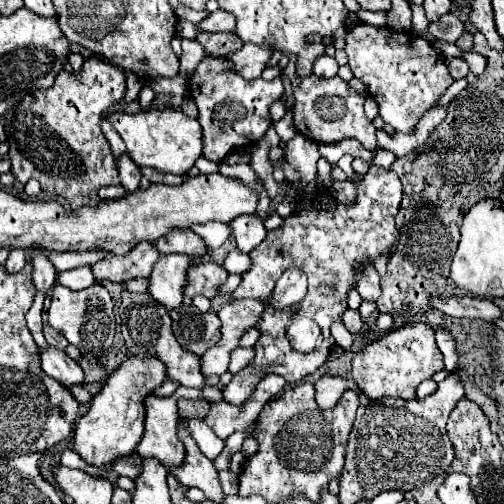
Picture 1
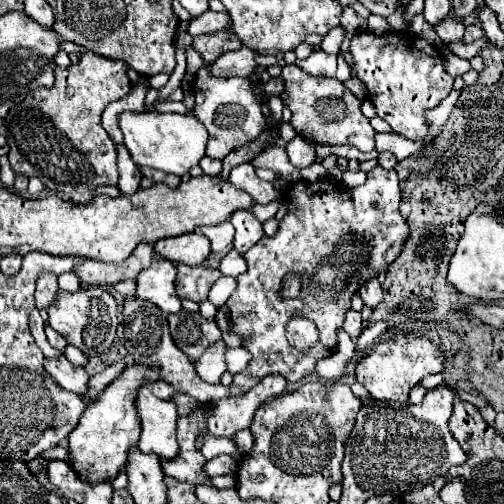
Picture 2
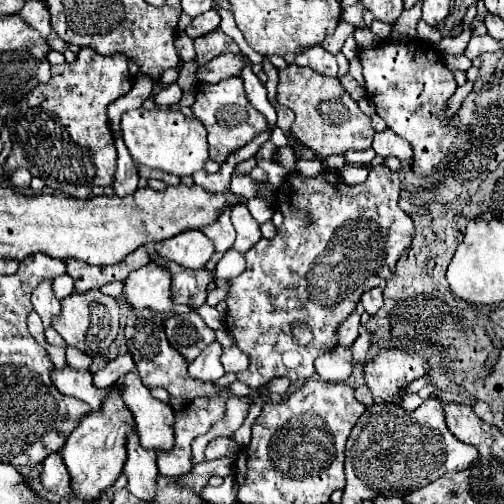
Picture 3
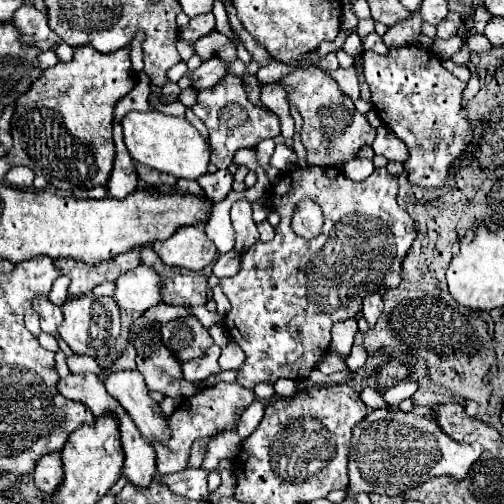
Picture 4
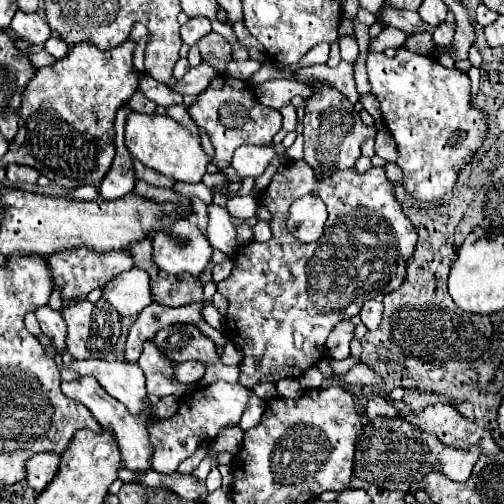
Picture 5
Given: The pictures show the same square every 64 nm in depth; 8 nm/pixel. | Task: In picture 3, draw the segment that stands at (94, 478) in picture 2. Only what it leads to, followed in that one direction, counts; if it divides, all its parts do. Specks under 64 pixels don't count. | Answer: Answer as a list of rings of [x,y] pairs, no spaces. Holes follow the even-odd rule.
[[[110,392],[108,400],[104,400],[104,408],[100,408],[100,412],[90,412],[88,416],[84,416],[78,428],[72,430],[62,448],[62,458],[68,468],[72,492],[76,492],[76,498],[84,502],[96,500],[118,480],[126,462],[126,434],[134,428],[136,426],[132,414],[128,412],[128,408],[124,408],[120,396],[116,396],[116,392]]]

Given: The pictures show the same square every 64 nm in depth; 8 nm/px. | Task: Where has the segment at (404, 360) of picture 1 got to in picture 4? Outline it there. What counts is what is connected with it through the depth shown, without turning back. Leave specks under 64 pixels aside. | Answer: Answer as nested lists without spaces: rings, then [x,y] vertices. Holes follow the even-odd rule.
[[[386,362],[386,364],[382,366],[382,370],[380,370],[378,384],[384,386],[384,388],[390,388],[390,386],[394,386],[396,382],[404,380],[406,374],[408,374],[408,370],[406,370],[402,364],[398,364],[398,362]]]

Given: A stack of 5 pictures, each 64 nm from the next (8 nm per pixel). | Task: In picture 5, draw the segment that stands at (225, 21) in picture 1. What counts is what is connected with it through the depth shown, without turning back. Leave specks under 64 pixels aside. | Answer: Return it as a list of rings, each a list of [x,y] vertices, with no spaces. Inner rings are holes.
[[[190,18],[182,28],[180,28],[180,34],[182,34],[182,42],[188,44],[188,46],[194,46],[202,36],[206,36],[210,32],[210,20],[204,20],[204,18]]]

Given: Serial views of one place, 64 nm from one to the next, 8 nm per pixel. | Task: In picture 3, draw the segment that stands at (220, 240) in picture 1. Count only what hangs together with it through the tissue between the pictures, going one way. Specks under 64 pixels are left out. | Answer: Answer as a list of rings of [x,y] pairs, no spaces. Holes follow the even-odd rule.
[[[228,206],[218,218],[216,222],[208,224],[202,228],[202,232],[214,242],[216,246],[216,252],[224,254],[226,250],[232,248],[234,244],[234,228],[232,228],[232,222],[230,222],[231,207]]]

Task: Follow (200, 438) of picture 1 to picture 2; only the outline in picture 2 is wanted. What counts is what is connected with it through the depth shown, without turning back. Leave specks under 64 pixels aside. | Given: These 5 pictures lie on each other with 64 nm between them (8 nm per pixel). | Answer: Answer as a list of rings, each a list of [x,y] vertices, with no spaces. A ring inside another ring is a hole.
[[[204,430],[200,434],[204,438],[204,446],[202,446],[202,454],[206,460],[210,458],[216,458],[220,454],[230,454],[234,456],[238,450],[236,450],[236,444],[232,444],[230,438],[216,438],[216,436],[208,436],[208,432]]]

